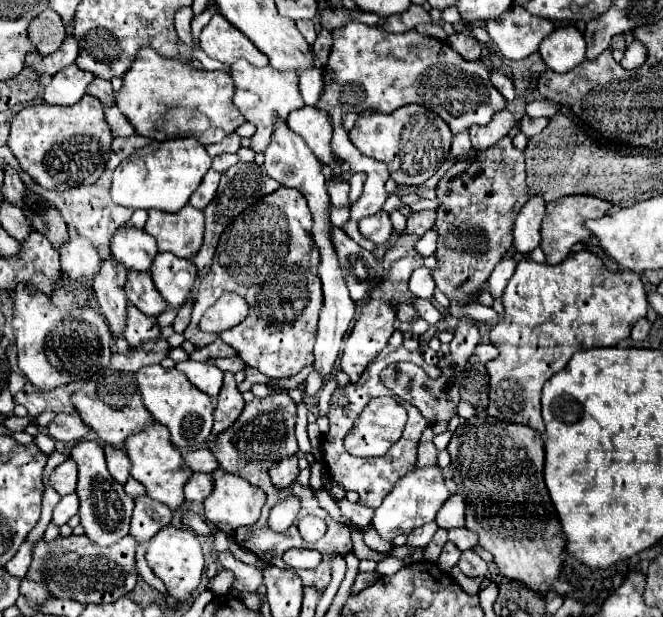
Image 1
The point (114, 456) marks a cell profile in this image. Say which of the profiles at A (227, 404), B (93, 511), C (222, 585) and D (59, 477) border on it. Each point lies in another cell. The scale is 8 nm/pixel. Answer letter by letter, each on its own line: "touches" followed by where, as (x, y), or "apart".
A: apart
B: touches (108, 468)
C: apart
D: apart

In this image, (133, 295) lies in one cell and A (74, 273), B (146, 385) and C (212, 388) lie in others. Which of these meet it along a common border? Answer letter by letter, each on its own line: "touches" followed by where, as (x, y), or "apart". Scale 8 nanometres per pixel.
A: apart
B: apart
C: apart

